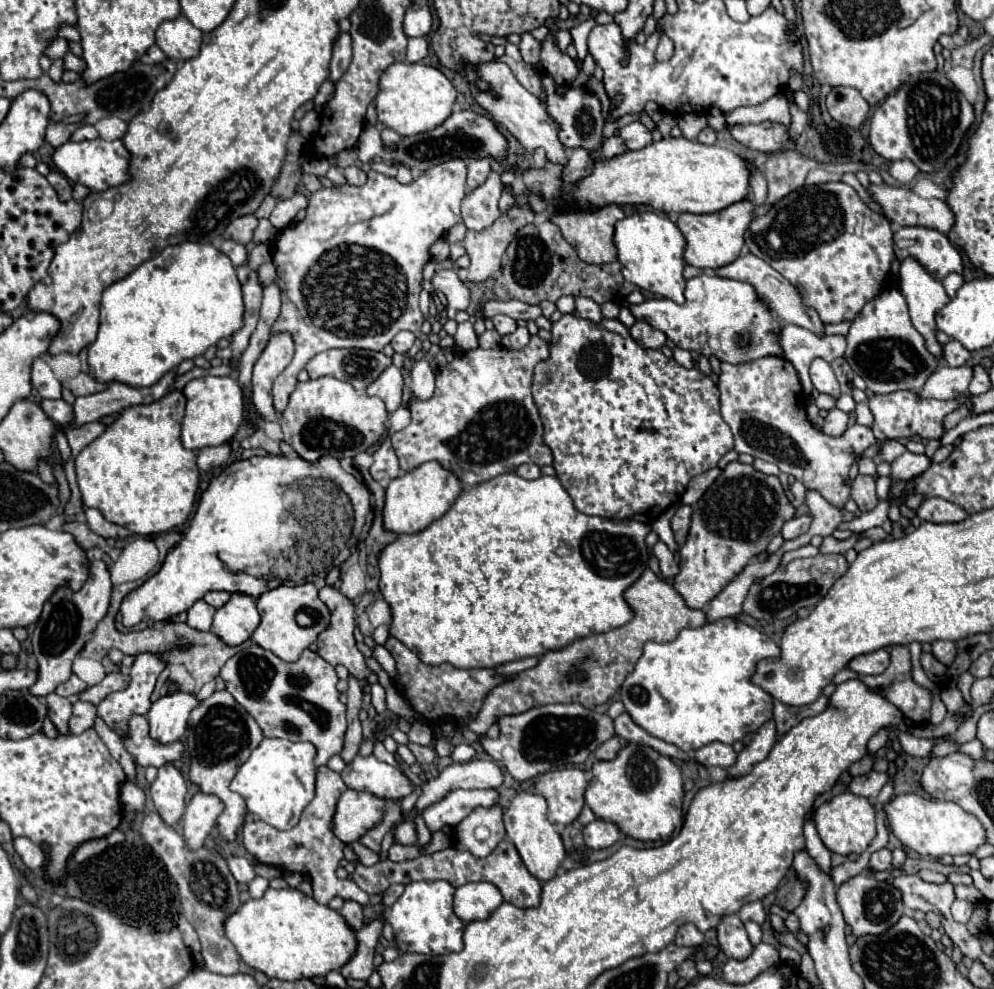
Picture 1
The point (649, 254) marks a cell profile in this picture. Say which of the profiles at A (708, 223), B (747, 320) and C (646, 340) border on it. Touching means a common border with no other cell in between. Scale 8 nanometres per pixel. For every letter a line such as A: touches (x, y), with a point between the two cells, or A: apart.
A: touches (684, 240)
B: touches (670, 298)
C: apart

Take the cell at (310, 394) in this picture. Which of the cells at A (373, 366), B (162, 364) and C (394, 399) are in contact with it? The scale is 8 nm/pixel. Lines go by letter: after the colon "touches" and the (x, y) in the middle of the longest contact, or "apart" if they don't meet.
A: touches (340, 380)
B: apart
C: touches (379, 398)

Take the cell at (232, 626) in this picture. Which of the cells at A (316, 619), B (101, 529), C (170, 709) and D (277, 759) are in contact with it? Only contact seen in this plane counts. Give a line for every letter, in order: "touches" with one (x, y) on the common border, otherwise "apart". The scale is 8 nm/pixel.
A: touches (259, 618)
B: apart
C: apart
D: apart

